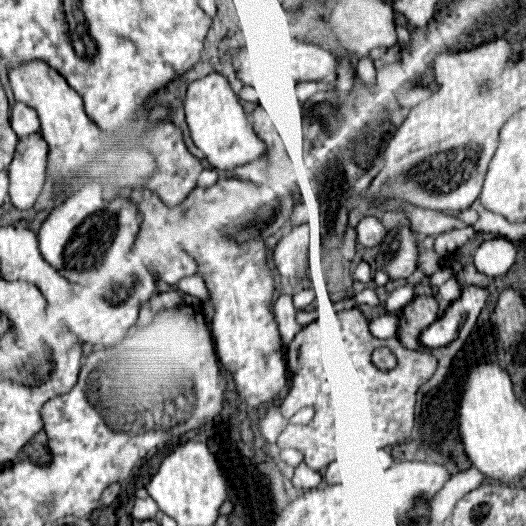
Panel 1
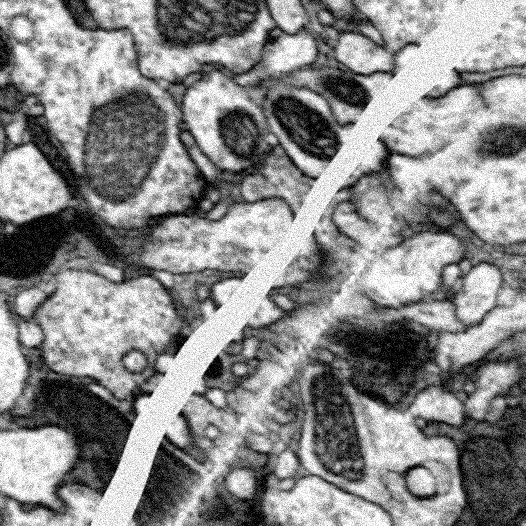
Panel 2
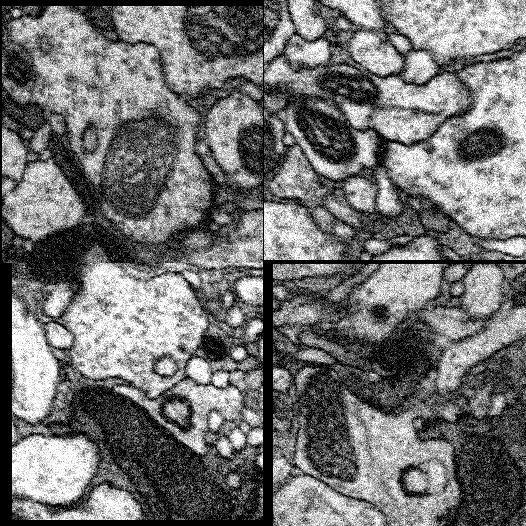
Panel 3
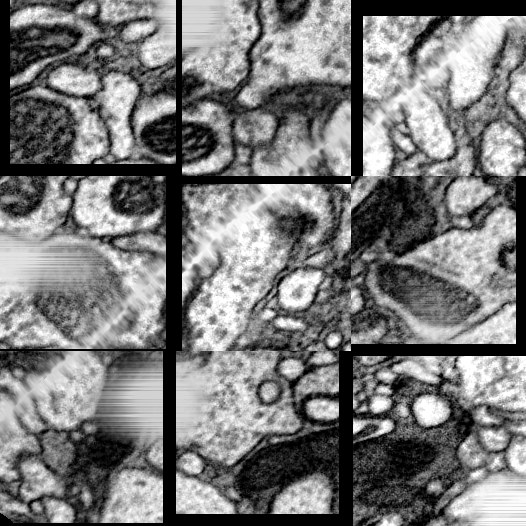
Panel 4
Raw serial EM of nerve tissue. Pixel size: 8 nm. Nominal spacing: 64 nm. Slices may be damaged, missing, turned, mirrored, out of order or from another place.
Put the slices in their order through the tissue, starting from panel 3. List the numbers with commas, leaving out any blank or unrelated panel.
3, 2, 4, 1

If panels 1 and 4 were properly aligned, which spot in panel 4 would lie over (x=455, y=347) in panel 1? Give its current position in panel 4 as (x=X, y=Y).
(x=320, y=427)

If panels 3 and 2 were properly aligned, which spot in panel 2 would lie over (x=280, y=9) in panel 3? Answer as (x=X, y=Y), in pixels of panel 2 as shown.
(x=261, y=7)

